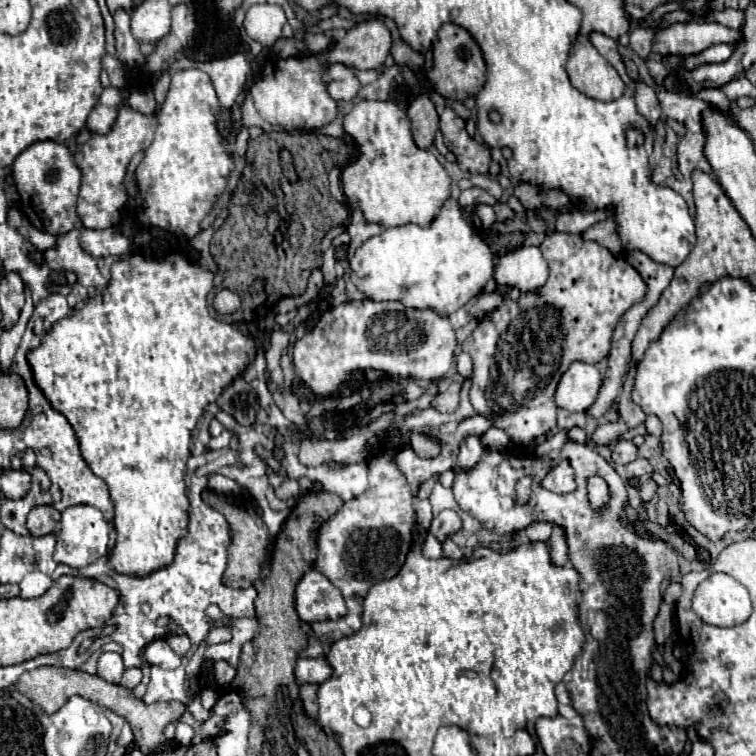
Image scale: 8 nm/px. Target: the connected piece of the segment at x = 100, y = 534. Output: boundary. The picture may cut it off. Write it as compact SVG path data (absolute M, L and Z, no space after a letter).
M70 506L62 512L60 532L56 534L56 550L54 560L58 564L66 564L72 568L82 568L98 558L108 554L108 540L110 540L110 524L104 520L102 512L94 506Z

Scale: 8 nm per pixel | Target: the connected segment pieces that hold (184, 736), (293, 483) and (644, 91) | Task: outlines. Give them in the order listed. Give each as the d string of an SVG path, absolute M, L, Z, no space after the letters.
M178 722L178 724L176 724L176 742L180 742L182 746L190 746L194 734L196 734L196 732L192 730L192 726L188 726L188 724L184 724L184 722Z
M286 478L278 488L276 488L276 496L282 498L282 500L288 500L288 498L294 498L300 494L300 484L296 478Z
M642 82L636 84L636 108L654 126L660 118L660 104L654 90Z

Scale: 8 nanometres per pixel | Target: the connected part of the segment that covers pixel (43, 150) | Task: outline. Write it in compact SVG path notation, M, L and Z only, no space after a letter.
M54 140L32 144L16 158L12 174L20 192L22 214L30 220L34 228L58 236L66 234L66 230L72 230L78 224L76 198L80 192L82 172L74 164L74 158L64 144L58 144Z

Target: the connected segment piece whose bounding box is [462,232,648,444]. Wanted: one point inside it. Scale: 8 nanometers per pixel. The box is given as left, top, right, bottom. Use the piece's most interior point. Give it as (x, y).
(520, 352)

